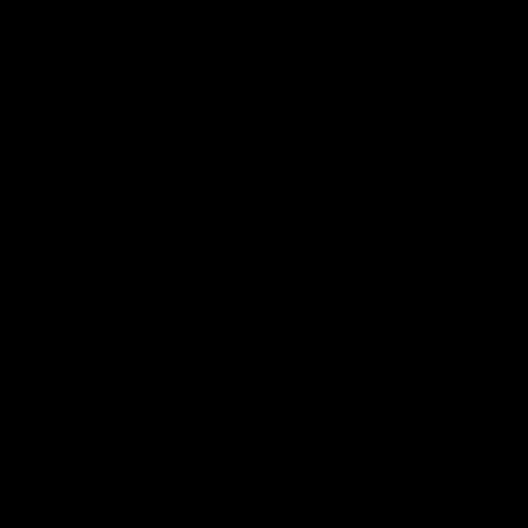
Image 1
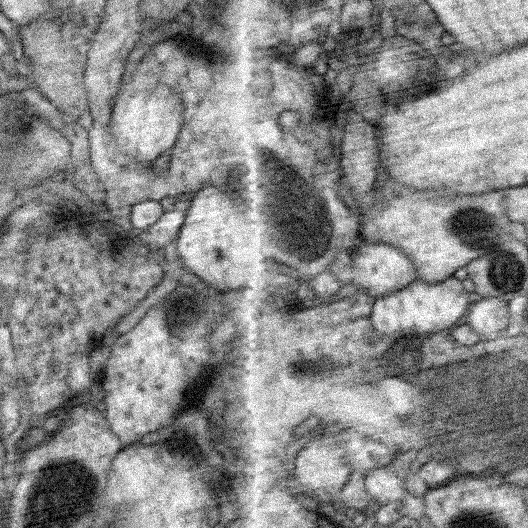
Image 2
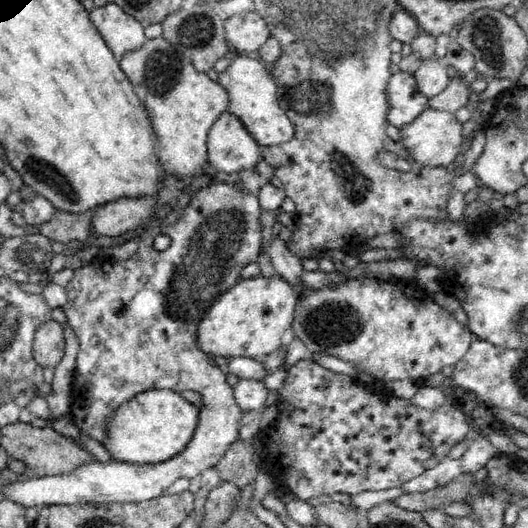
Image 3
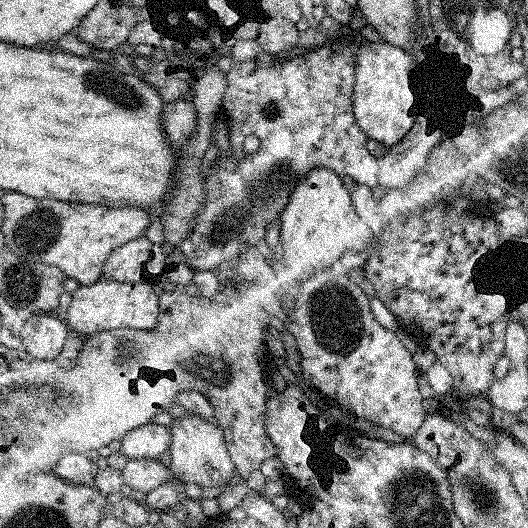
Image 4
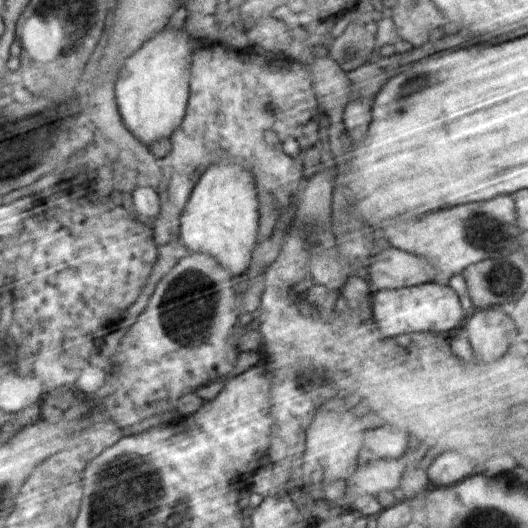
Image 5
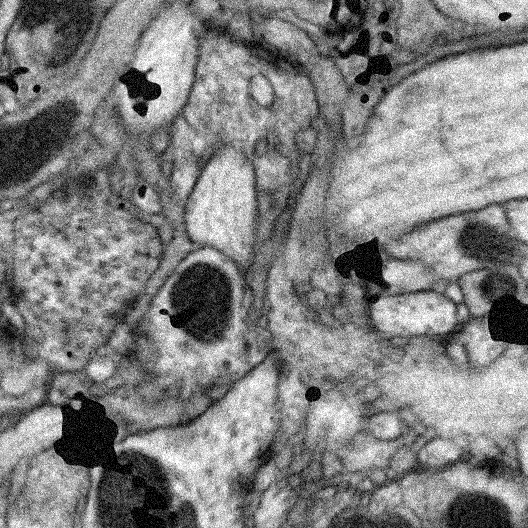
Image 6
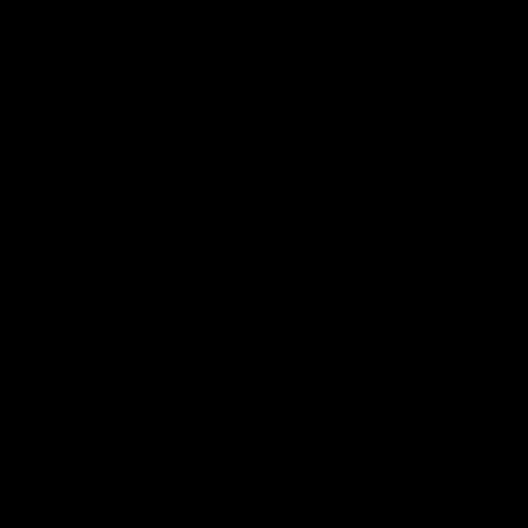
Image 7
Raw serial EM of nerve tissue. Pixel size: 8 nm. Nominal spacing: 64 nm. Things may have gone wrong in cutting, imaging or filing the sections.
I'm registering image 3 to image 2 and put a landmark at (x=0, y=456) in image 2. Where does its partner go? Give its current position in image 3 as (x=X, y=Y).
(x=527, y=450)

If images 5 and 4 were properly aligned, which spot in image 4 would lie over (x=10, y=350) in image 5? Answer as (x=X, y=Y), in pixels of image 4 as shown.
(x=511, y=345)

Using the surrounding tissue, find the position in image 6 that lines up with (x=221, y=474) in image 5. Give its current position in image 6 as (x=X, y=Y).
(x=223, y=480)

